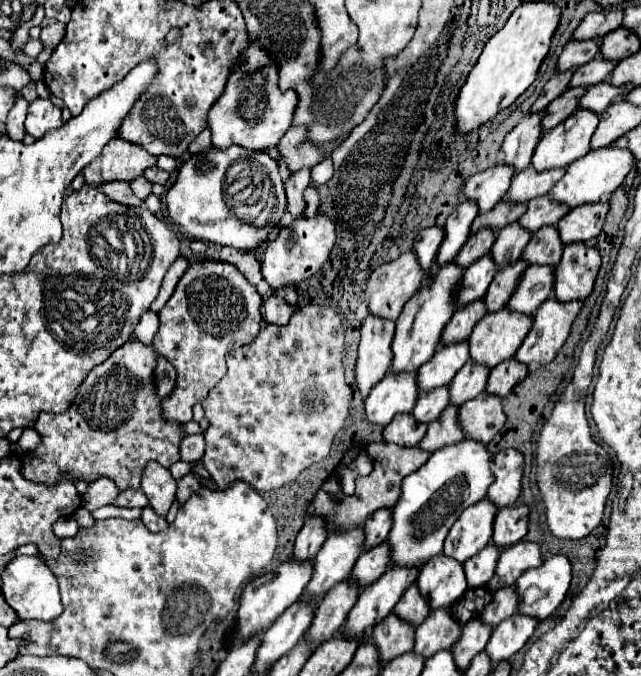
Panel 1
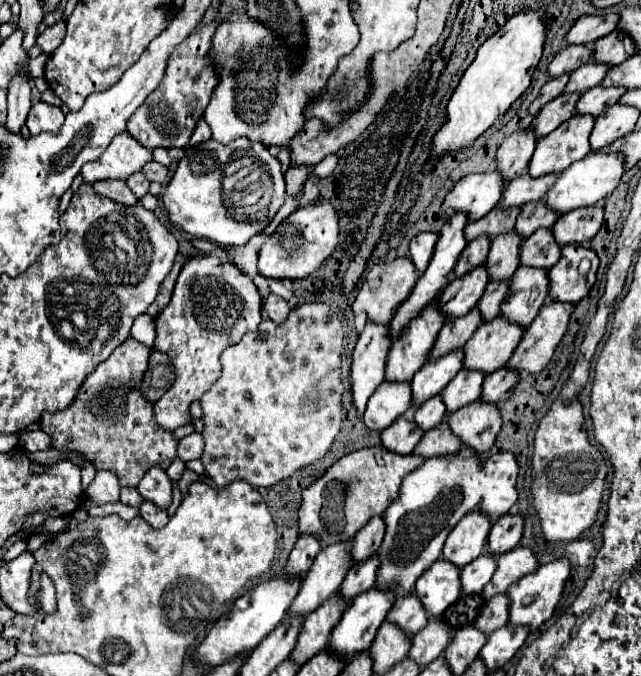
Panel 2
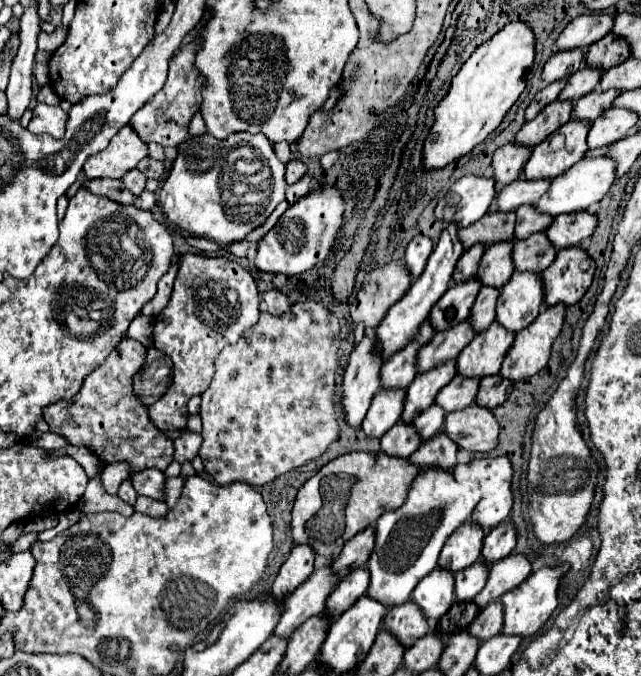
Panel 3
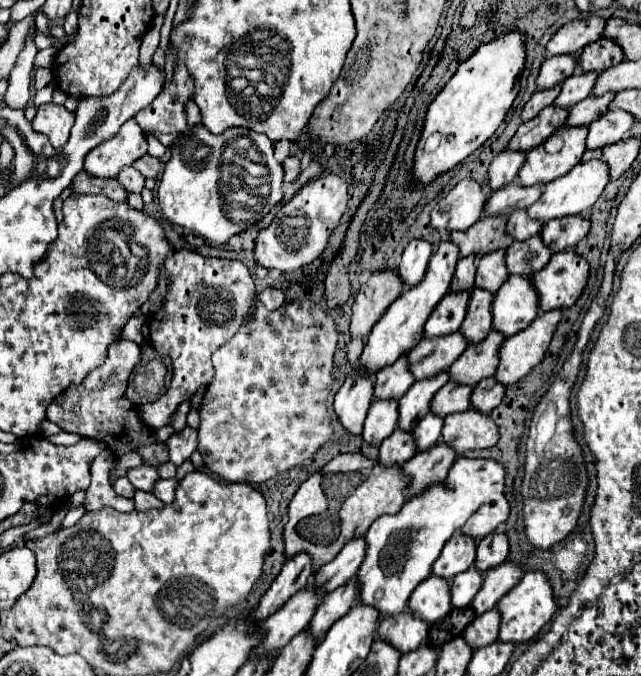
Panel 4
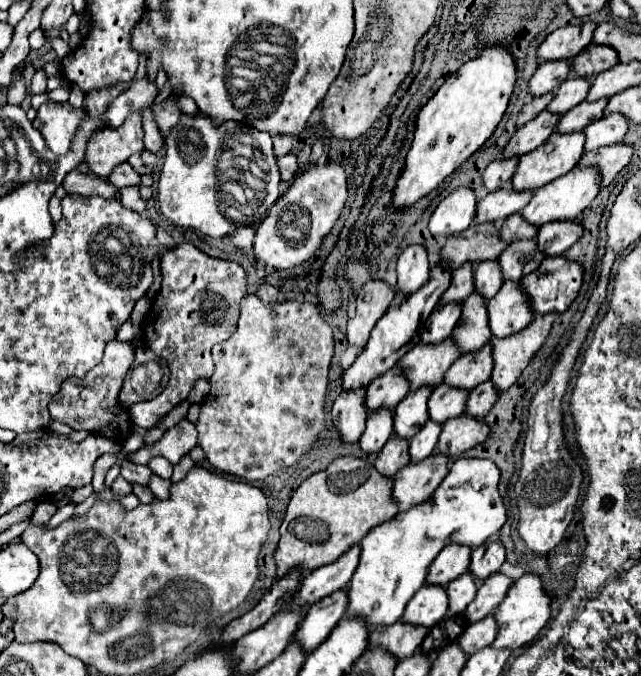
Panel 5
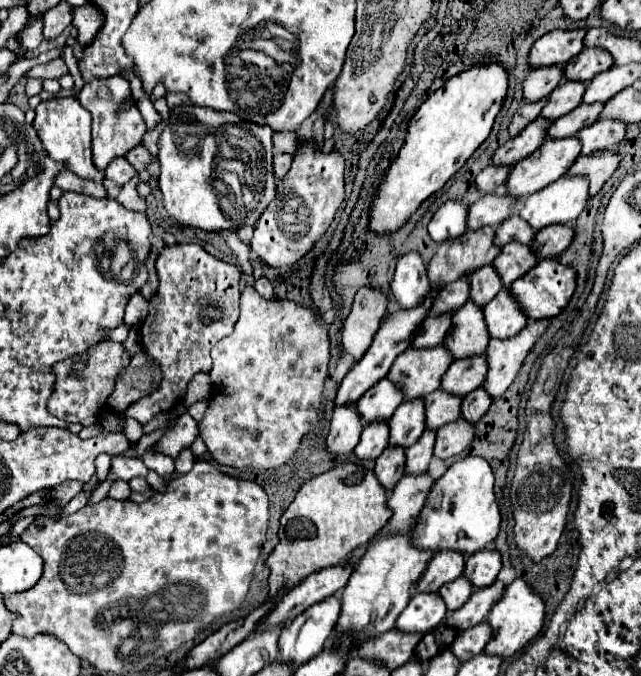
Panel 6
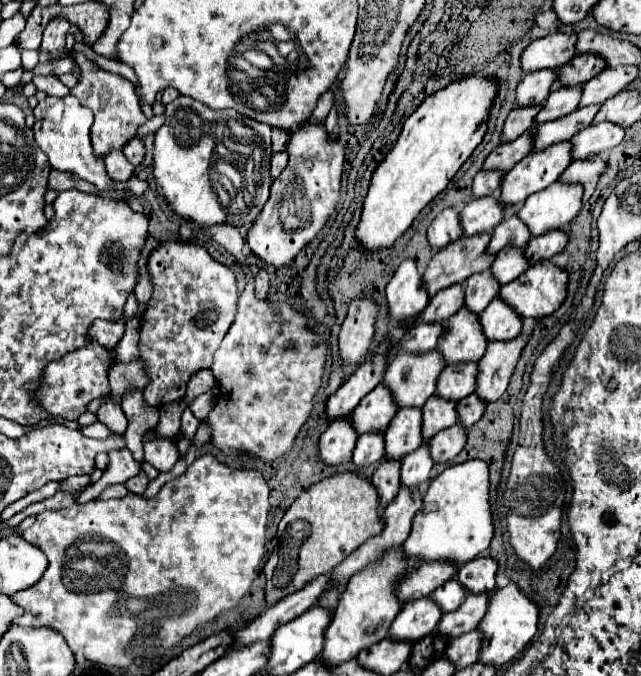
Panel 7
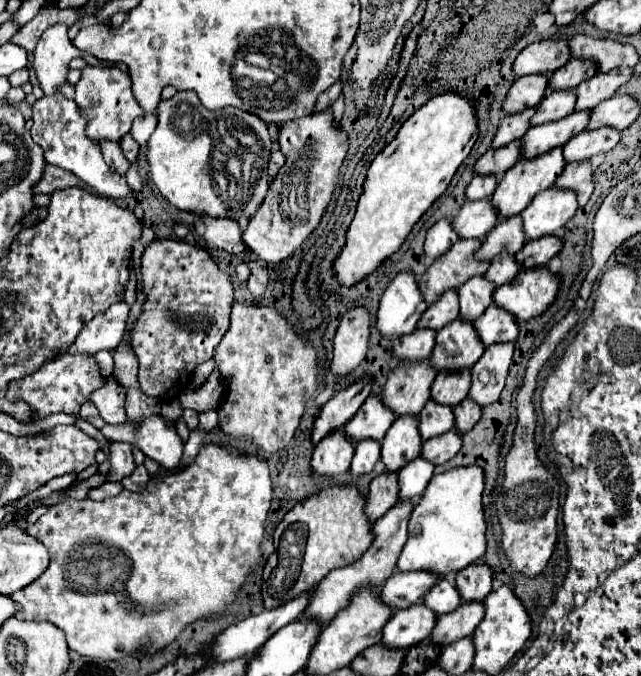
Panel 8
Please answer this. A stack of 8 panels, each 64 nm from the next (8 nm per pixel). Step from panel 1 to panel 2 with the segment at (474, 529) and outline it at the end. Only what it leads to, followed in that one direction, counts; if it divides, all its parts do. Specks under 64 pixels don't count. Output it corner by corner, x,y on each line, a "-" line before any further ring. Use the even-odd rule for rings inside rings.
472,510
466,514
448,534
448,542
444,544
442,558
462,568
464,564
472,562
484,552
484,544
488,542
490,534
490,518
482,510

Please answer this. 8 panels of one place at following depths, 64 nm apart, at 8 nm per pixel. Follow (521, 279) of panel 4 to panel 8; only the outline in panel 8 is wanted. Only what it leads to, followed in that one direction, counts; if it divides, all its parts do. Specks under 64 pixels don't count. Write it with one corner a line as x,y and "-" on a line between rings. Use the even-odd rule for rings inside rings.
490,304
486,312
474,320
474,328
486,346
496,342
512,342
518,338
516,318
496,304

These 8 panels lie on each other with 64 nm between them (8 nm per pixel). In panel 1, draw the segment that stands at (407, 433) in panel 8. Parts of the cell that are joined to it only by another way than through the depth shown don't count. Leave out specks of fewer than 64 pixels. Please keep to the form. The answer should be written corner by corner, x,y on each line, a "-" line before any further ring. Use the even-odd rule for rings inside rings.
468,340
444,344
436,350
436,354
418,370
418,386
420,390
434,390
436,386
446,386
454,378
454,374
470,360

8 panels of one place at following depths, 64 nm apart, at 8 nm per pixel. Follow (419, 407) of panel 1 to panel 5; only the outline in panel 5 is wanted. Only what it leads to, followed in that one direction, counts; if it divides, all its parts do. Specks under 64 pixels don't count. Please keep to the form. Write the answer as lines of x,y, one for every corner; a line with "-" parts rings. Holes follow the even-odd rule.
428,420
420,428
420,432
412,436
412,440
410,440
412,462
420,462
420,458
428,458
428,454
434,452
436,442
438,442
438,436
440,436
440,430
442,430
442,426
438,422

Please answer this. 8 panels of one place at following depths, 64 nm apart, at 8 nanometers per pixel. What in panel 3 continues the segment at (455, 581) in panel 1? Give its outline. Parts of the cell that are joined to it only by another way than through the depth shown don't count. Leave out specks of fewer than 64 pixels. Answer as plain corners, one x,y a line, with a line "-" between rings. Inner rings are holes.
442,568
432,570
416,584
412,600
422,608
426,618
438,620
454,602
454,572

